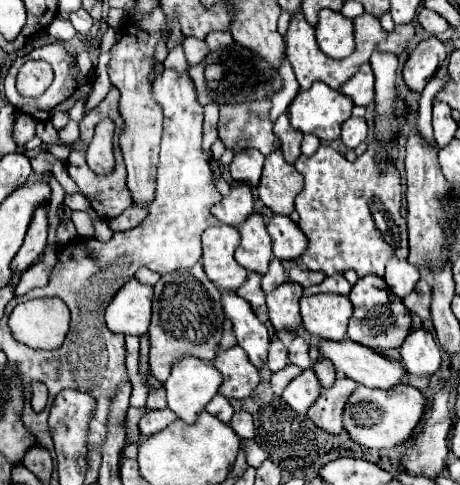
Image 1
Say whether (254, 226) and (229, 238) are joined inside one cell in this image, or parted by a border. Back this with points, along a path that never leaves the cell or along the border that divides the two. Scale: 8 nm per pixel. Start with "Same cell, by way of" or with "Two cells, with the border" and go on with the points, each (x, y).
Two cells, with the border (237, 227), (241, 236), (241, 242), (240, 245), (236, 248), (235, 259), (238, 261), (238, 264), (241, 267), (246, 268), (246, 270), (249, 273)

